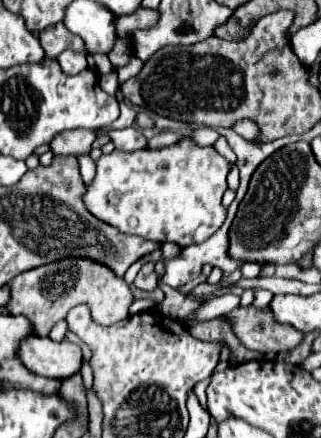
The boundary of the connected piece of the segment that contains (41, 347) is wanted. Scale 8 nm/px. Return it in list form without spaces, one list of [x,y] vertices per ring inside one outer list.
[[[32,337],[20,343],[20,363],[36,375],[66,379],[80,371],[82,353],[78,345],[68,341],[54,343],[48,337]]]

